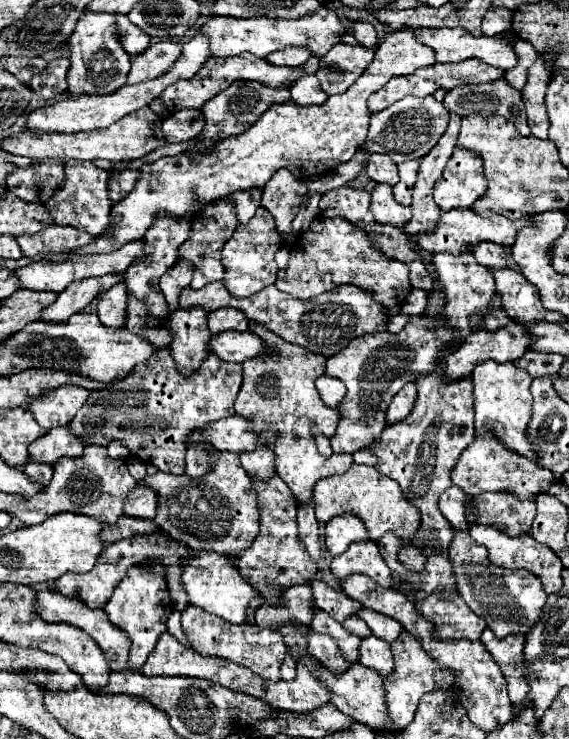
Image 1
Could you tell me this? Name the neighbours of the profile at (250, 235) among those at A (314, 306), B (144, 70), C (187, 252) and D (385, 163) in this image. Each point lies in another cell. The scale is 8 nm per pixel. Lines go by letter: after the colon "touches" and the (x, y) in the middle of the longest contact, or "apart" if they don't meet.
A: touches (243, 297)
B: apart
C: touches (222, 250)
D: apart

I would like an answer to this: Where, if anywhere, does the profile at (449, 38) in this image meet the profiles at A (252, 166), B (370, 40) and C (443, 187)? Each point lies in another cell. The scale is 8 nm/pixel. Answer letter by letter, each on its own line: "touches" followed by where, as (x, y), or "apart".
A: touches (425, 44)
B: apart
C: apart

